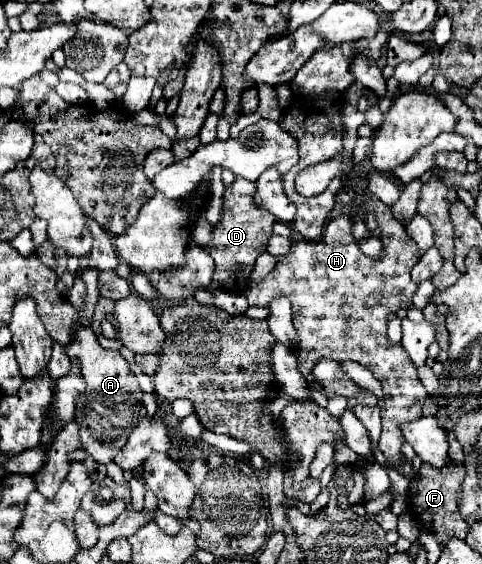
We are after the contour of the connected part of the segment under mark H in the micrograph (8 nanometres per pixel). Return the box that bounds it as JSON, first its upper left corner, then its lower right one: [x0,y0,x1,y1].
[247,154,427,478]

